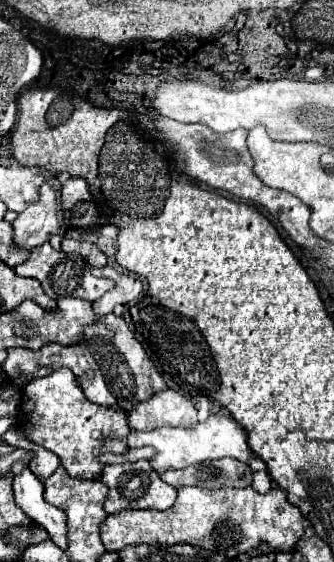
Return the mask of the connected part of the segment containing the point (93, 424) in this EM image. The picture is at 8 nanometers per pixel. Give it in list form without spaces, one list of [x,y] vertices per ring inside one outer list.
[[[57,369],[43,379],[33,379],[23,389],[17,421],[25,437],[31,443],[55,453],[71,477],[91,479],[91,473],[101,473],[97,461],[99,453],[127,451],[125,437],[129,427],[125,413],[95,405],[85,399],[83,391],[77,387],[75,375],[69,369]]]

